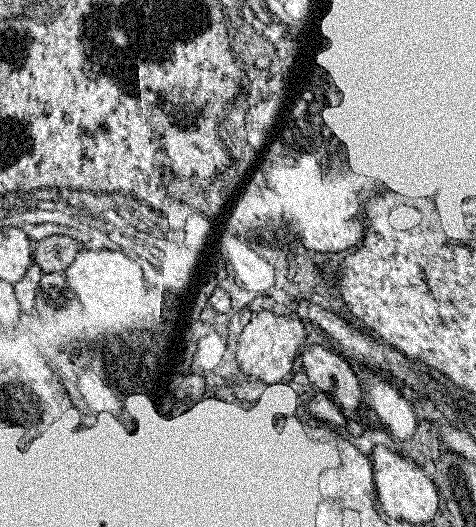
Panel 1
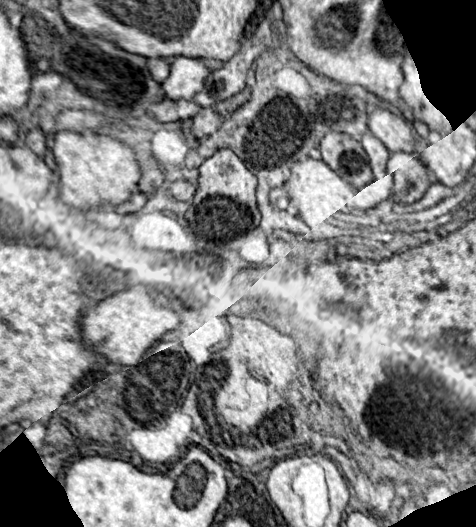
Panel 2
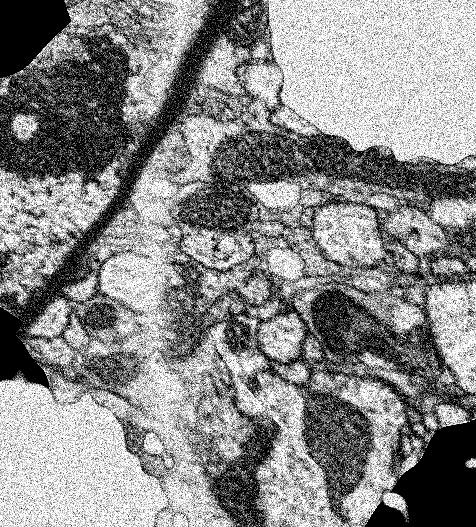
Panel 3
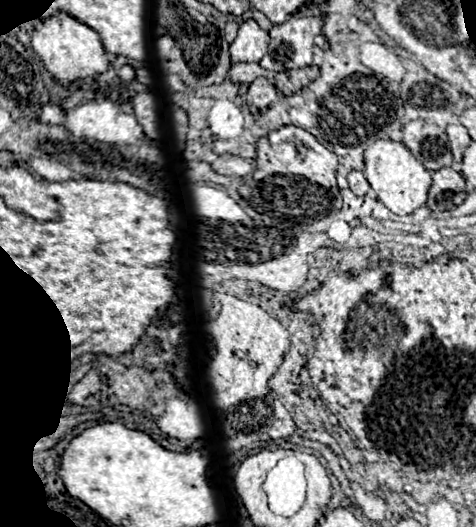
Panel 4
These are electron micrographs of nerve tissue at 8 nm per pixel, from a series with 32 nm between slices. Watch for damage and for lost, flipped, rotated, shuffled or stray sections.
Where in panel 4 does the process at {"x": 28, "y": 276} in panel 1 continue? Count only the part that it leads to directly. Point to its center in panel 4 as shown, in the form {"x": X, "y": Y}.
{"x": 457, "y": 133}

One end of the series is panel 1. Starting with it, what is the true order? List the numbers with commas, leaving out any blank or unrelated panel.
1, 2, 4, 3

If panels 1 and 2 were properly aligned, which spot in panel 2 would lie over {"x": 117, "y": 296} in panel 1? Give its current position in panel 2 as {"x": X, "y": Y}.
{"x": 314, "y": 192}

